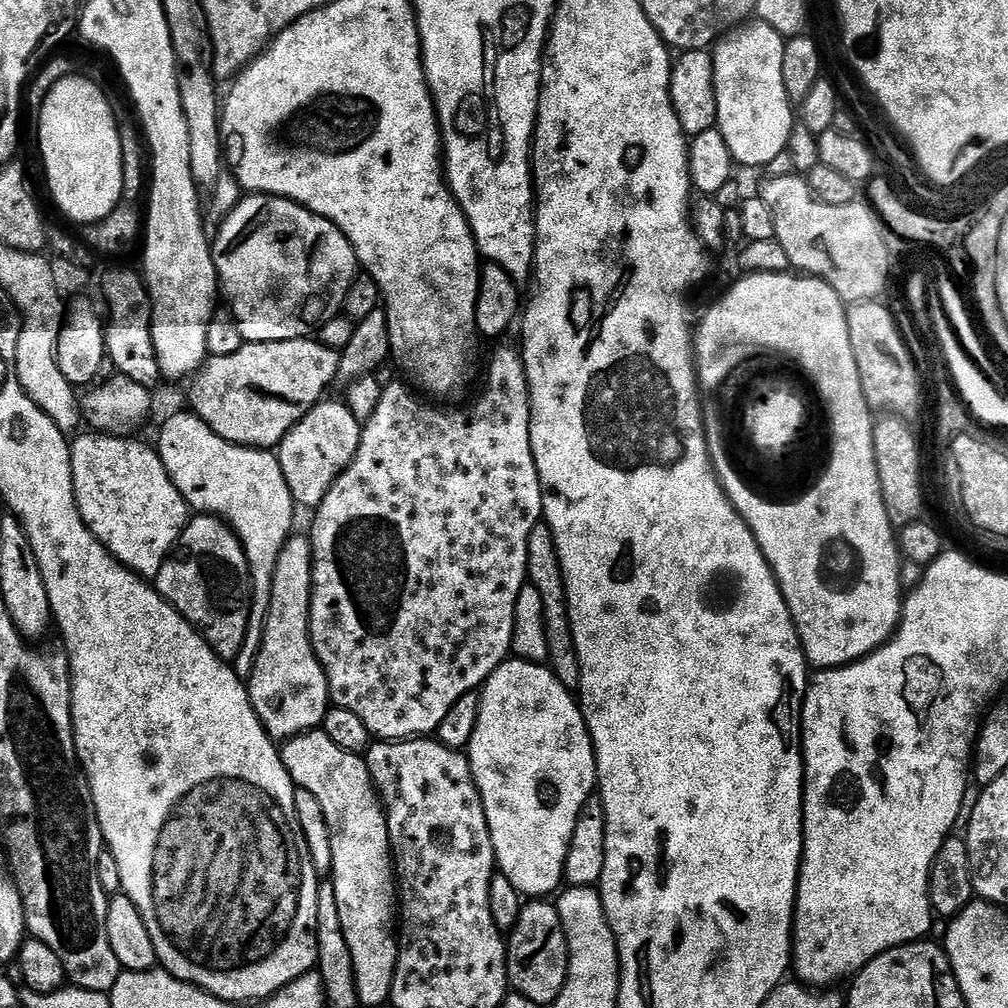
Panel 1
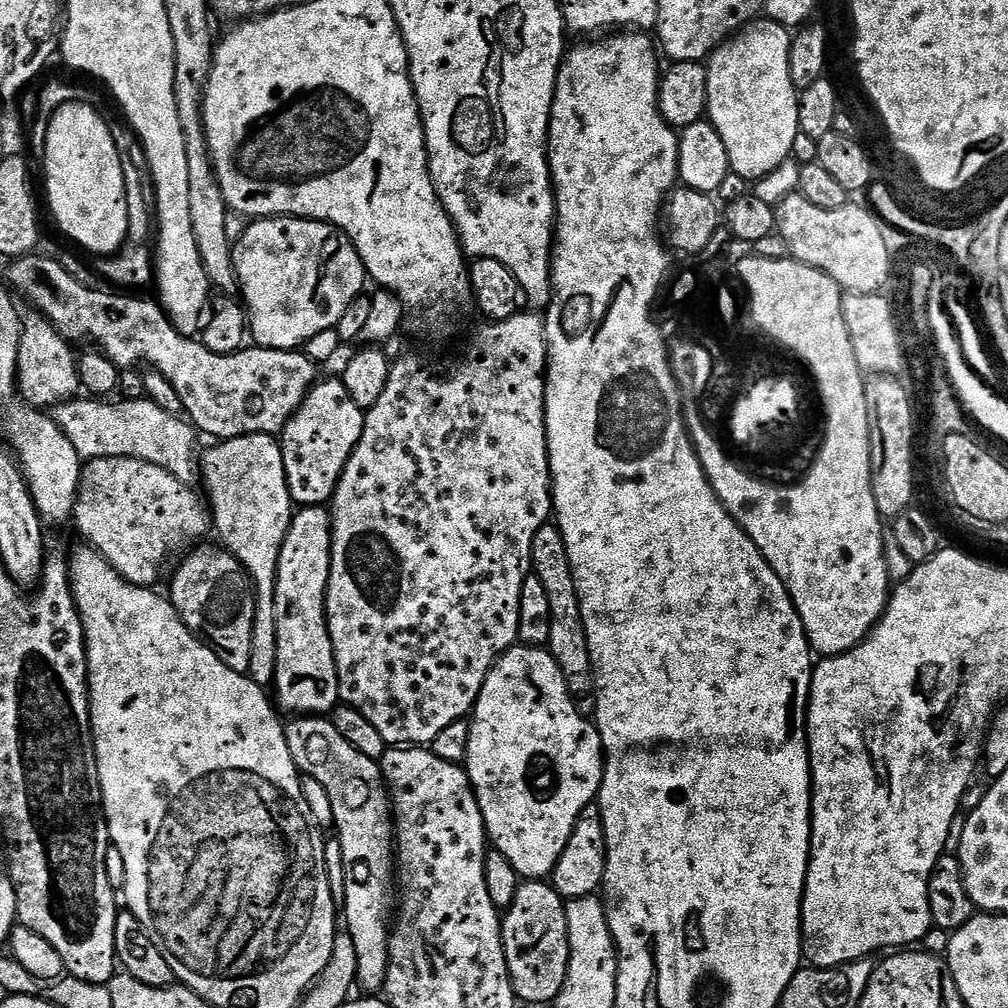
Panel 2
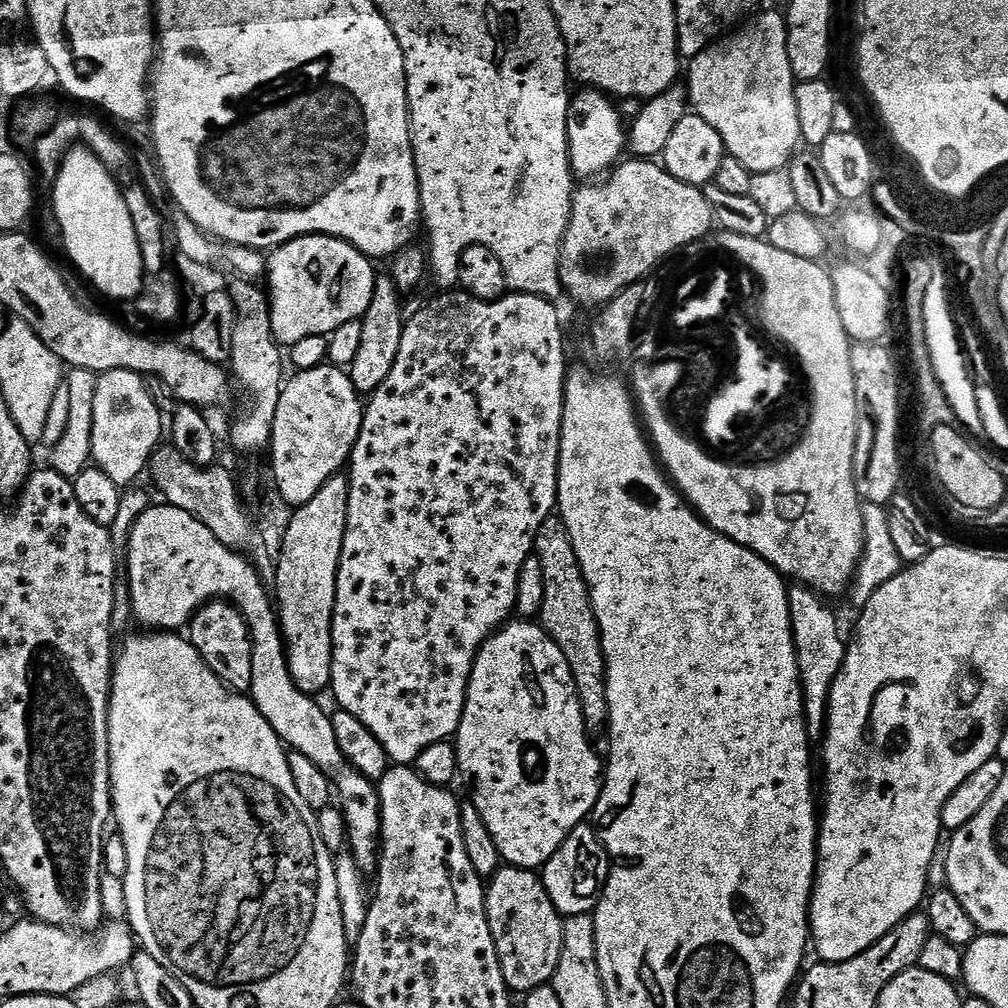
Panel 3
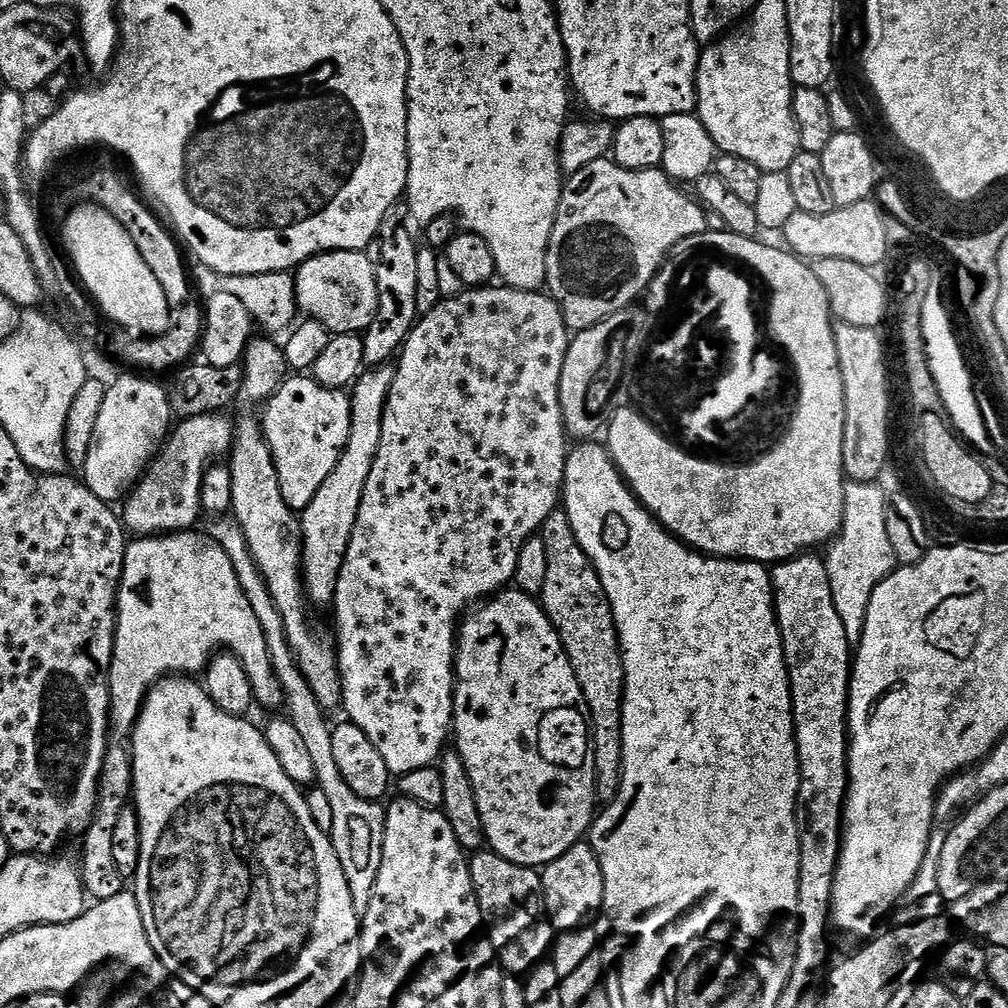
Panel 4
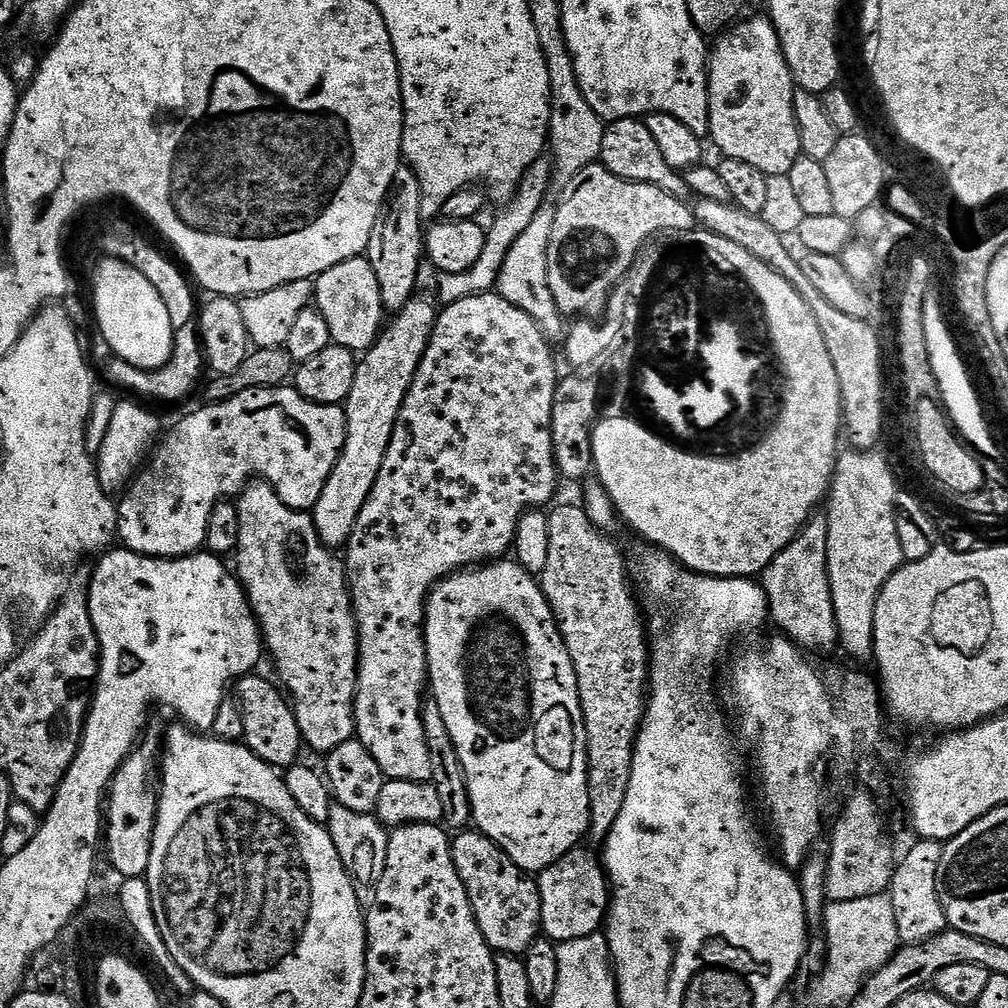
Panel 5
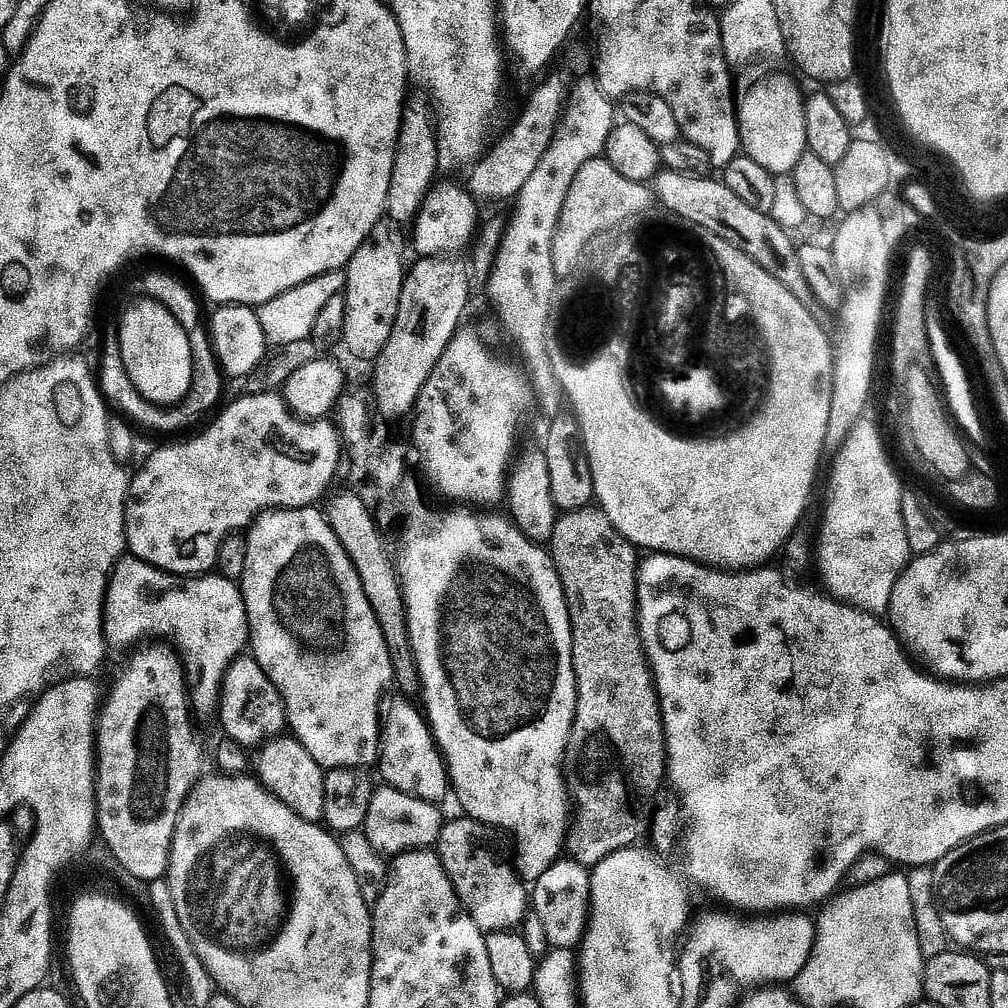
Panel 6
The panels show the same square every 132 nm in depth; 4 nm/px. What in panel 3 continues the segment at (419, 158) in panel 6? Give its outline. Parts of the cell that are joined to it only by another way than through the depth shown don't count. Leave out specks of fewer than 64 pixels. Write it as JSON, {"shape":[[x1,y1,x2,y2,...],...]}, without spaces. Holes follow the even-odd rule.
{"shape":[[388,274,376,277,374,298,362,317,364,329,362,330,362,343,354,362,350,365,350,375,357,392,371,394,390,378,390,370,394,370,394,358,398,358,398,350,402,346,402,334,406,323,406,311,400,305,402,293,396,287,395,279]]}

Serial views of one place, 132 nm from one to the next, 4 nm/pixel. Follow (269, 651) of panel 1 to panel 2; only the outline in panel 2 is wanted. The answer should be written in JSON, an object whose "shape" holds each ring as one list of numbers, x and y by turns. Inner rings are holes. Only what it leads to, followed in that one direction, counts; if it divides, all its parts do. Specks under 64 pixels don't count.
{"shape":[[304,506,293,515,276,567,276,672,274,700,292,714,328,714,341,703,334,646,328,633,324,599,328,597,332,557,332,518,324,506]]}

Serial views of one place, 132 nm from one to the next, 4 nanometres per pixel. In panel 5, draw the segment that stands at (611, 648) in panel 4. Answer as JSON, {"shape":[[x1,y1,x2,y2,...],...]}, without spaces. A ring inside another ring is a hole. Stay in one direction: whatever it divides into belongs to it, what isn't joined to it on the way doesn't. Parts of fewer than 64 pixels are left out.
{"shape":[[579,503,560,504,556,509,551,509,548,512,548,525,550,555,546,557,546,570,538,579,540,588,552,607,552,617,560,627,560,636,564,639,566,650,574,662,578,678,580,705,584,711,584,729,588,735,588,827,591,839,603,842,607,840,614,822,618,822,618,814,622,814,622,804,626,802,626,792,630,786,632,764,635,762,636,754,636,736,640,733,641,722,644,721,648,695,650,640,646,635,641,605,630,583,626,556,620,553,619,546,608,537,611,535,593,526,588,513]]}

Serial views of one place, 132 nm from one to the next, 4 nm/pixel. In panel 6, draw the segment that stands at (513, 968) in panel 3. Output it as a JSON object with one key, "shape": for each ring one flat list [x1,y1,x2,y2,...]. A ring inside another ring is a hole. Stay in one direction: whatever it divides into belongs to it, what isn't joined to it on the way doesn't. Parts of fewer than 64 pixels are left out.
{"shape":[[449,819,434,845,450,882,456,887,462,907,468,911,470,918,474,918,474,922,478,922,485,934,519,929,530,912,530,892,525,881,521,880,520,873,509,861,507,864,496,857,484,833,487,832,485,825,479,820,463,819]]}

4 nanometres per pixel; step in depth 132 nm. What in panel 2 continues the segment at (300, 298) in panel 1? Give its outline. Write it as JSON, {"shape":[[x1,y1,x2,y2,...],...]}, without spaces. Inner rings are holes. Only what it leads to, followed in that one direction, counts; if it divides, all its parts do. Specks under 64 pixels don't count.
{"shape":[[266,216,256,218,251,221,252,224,240,237,235,237,232,246,232,266,236,271,236,282,238,285,239,295,244,295,242,299,243,307,246,309,246,324,250,329,252,336,257,345,262,348,273,348,274,350,300,350,310,338,314,338,314,334,322,334,322,330,330,330,335,328,336,323,342,318,342,314,346,314,346,306,350,306,350,302,354,302,354,298,358,298,364,291,364,280,366,281,366,273,364,271,364,263,358,254,358,250,353,246,352,239,333,224,326,224,322,220,305,220,302,216]]}

